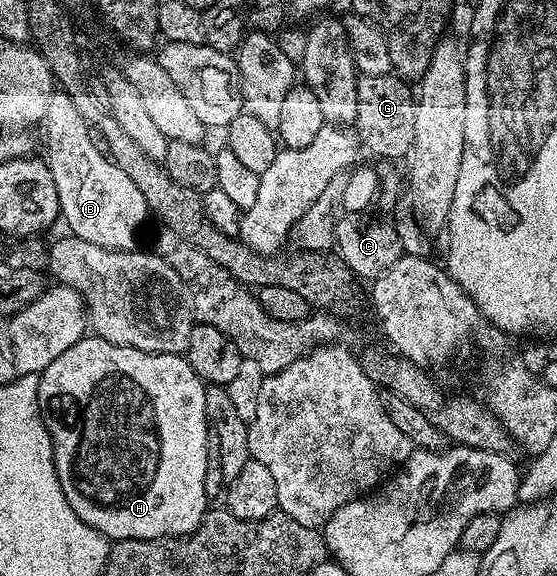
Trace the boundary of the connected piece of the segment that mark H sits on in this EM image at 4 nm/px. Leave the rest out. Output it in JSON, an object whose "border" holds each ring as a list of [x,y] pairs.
{"border":[[[94,334],[84,335],[65,354],[53,358],[49,366],[39,376],[39,413],[49,430],[53,442],[53,462],[57,466],[57,478],[73,514],[81,518],[93,530],[97,530],[108,541],[117,540],[164,540],[166,536],[187,536],[203,520],[209,510],[209,499],[205,492],[205,470],[207,462],[207,445],[209,443],[209,425],[205,414],[205,394],[207,388],[203,380],[189,366],[186,355],[153,354],[145,350],[133,350],[129,346],[117,346],[105,342]]]}

